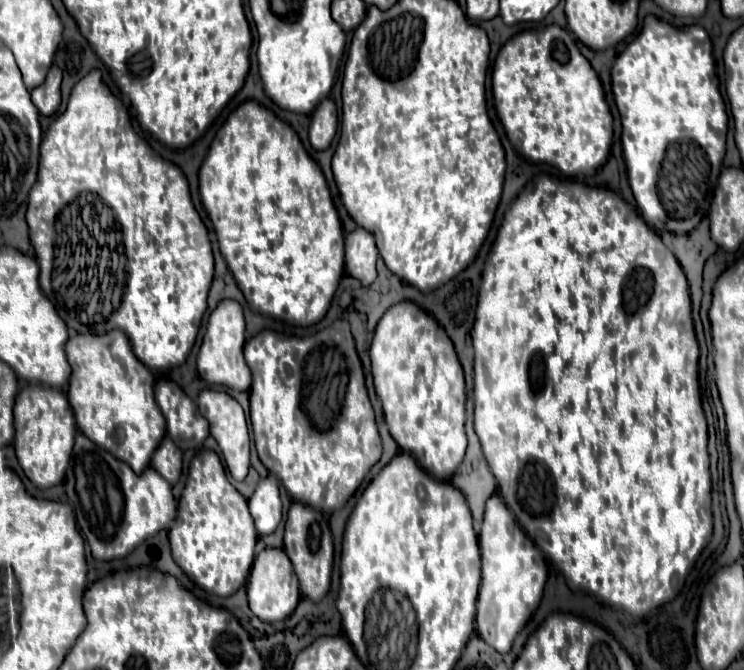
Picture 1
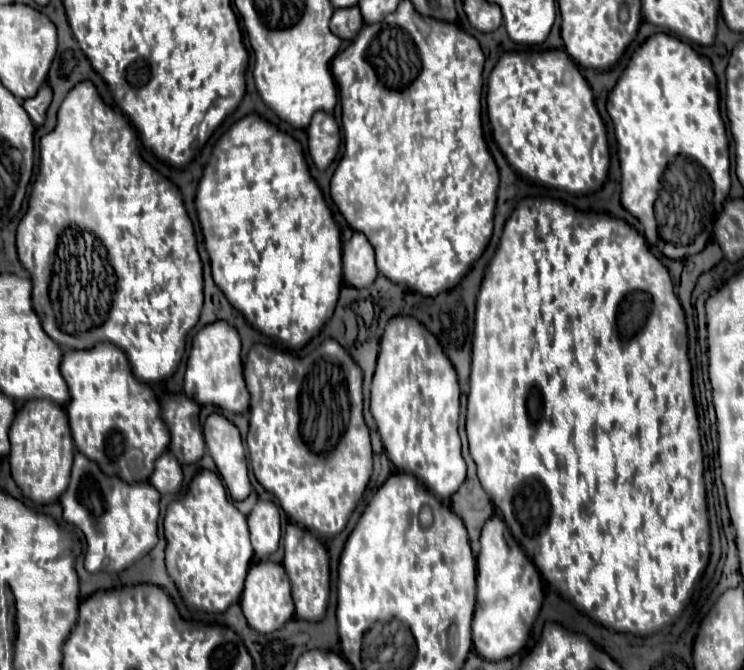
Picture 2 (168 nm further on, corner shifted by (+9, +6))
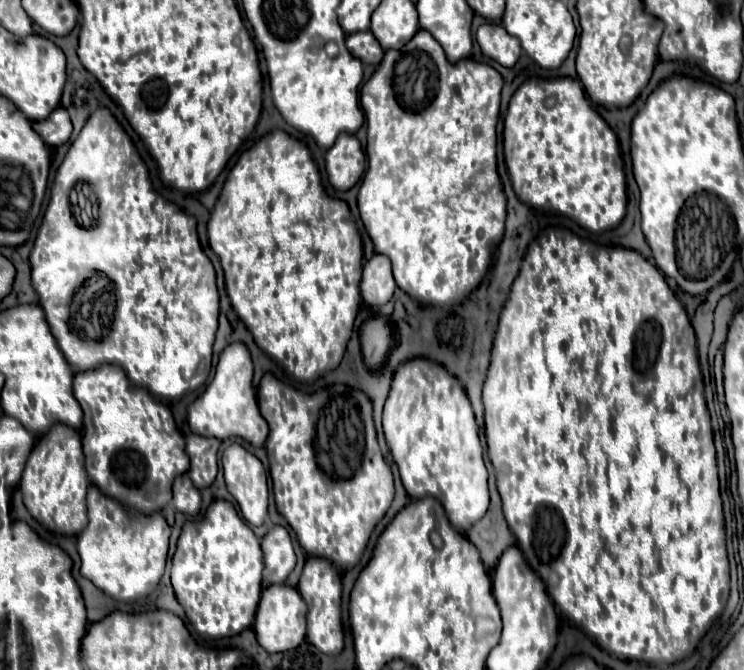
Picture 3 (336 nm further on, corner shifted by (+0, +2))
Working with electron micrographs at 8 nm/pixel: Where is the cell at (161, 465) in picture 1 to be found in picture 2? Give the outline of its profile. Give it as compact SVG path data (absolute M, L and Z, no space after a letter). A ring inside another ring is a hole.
M163 453L157 463L155 471L149 479L149 483L159 491L159 493L179 493L181 483L183 483L183 471L179 461L173 457L173 453Z

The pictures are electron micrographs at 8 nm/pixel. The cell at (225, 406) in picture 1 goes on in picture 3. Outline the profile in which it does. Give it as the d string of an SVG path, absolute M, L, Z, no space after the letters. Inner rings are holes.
M232 443L222 451L222 469L226 487L244 519L250 525L262 525L268 513L268 479L260 459L242 445Z

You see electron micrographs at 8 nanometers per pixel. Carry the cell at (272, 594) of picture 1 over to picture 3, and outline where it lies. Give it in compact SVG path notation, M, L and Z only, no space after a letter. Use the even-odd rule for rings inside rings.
M282 583L282 585L268 585L262 591L256 619L254 619L254 633L258 637L258 643L268 653L280 653L288 651L292 647L298 647L306 639L306 603L300 597L298 589Z

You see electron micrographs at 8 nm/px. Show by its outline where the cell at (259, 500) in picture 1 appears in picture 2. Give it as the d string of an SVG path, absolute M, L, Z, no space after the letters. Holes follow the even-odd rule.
M259 501L251 515L247 517L251 543L255 549L255 563L265 561L279 549L281 539L281 523L279 523L279 509L271 501Z

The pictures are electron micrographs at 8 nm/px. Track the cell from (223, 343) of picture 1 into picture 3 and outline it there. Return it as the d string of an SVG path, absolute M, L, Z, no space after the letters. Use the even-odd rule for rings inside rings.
M228 343L216 363L216 371L212 381L206 385L204 393L196 397L196 401L188 407L188 425L192 433L218 437L218 439L246 439L254 445L264 445L268 423L262 417L256 401L256 391L252 387L252 359L244 343Z

